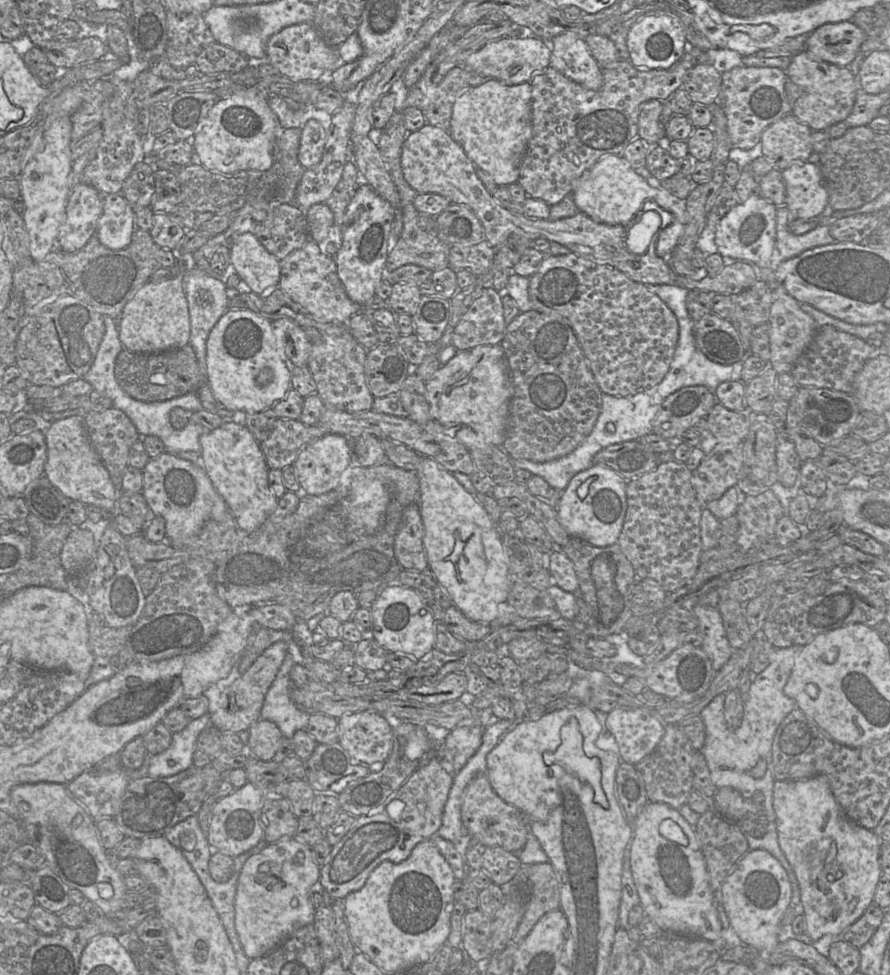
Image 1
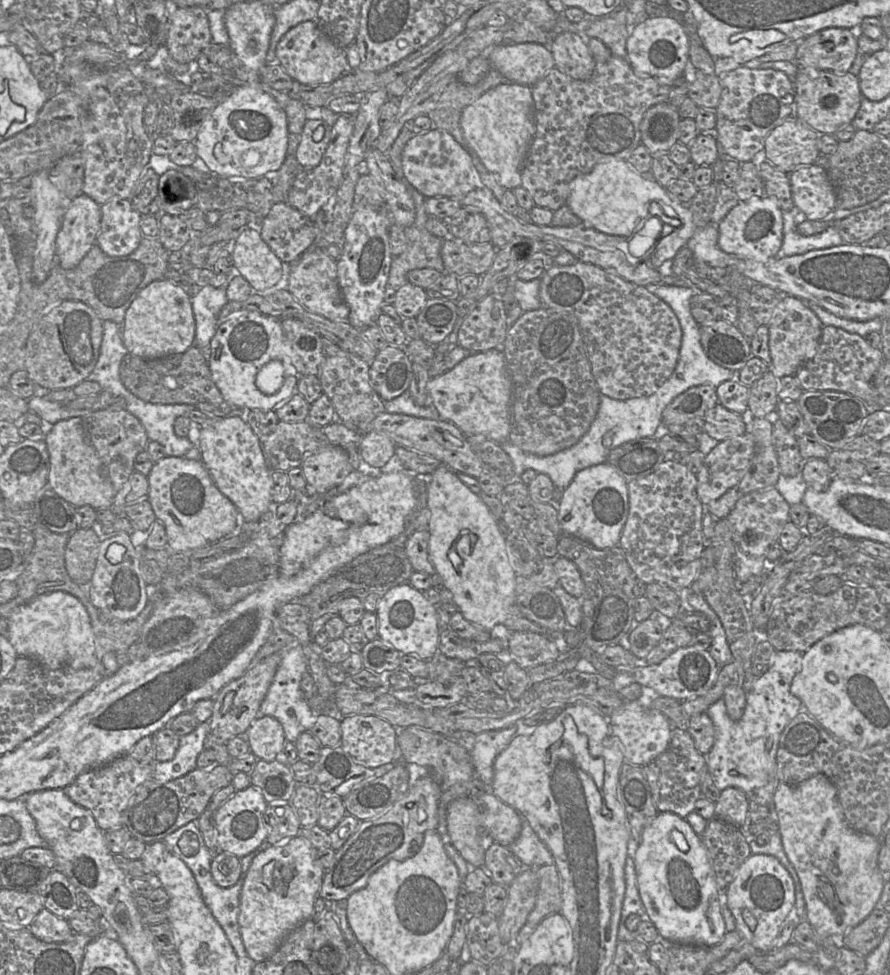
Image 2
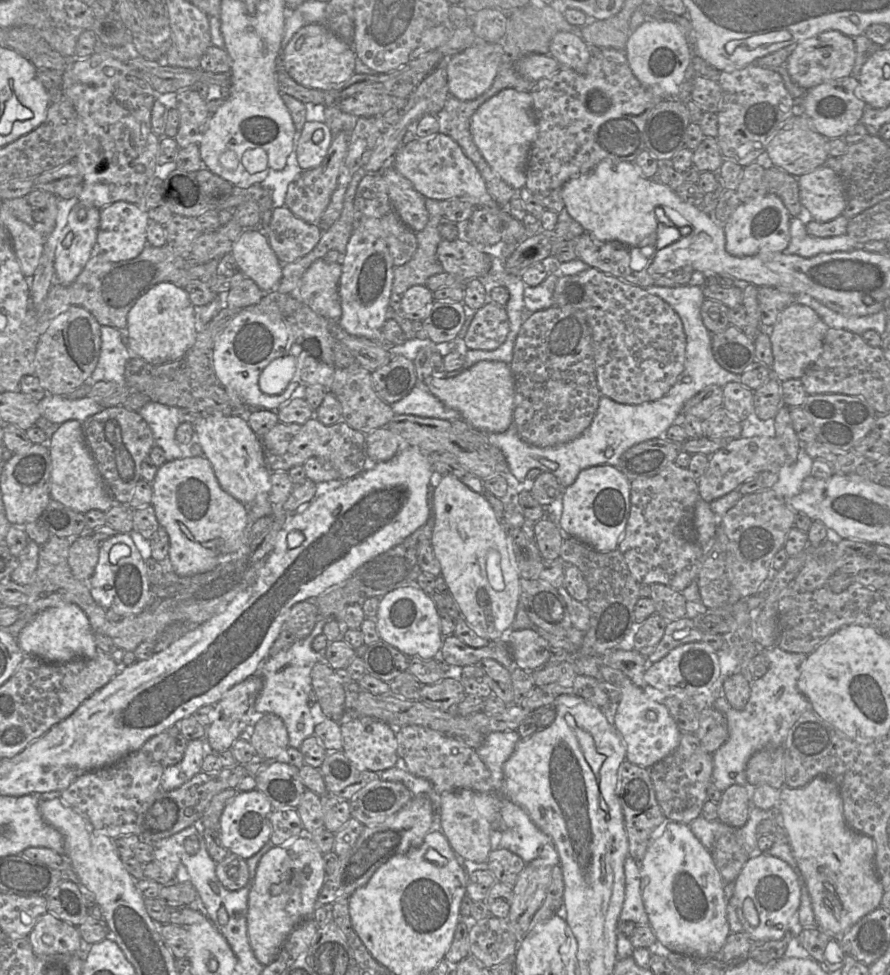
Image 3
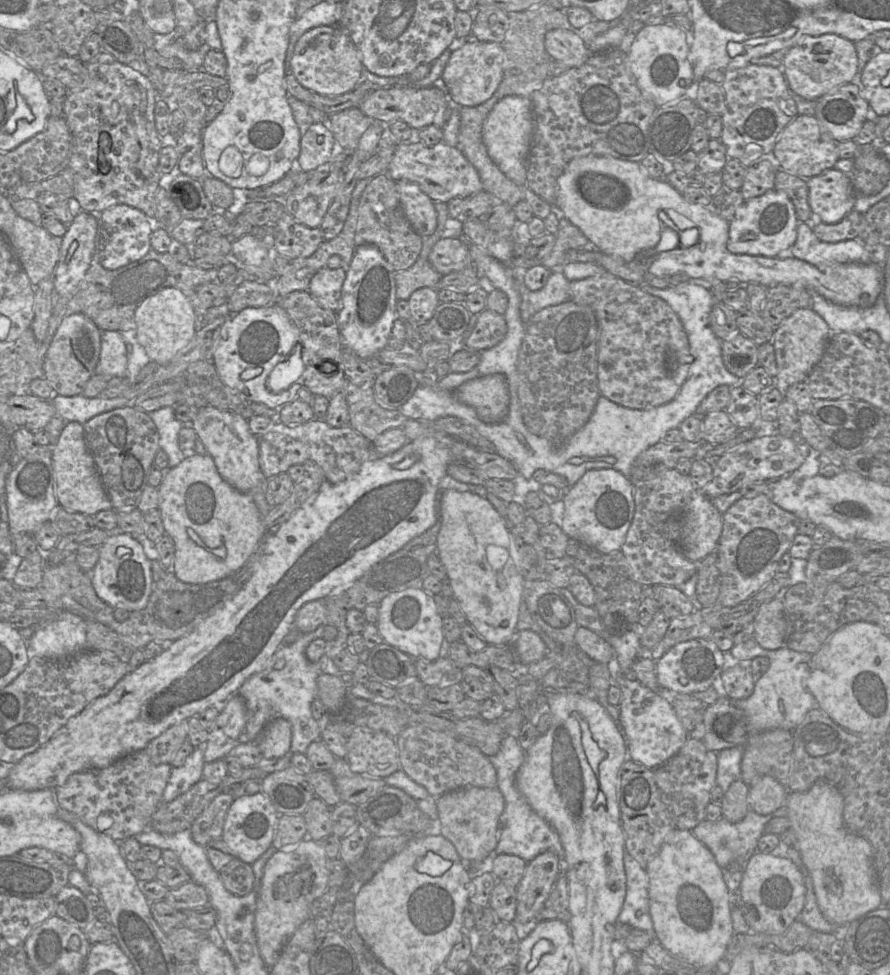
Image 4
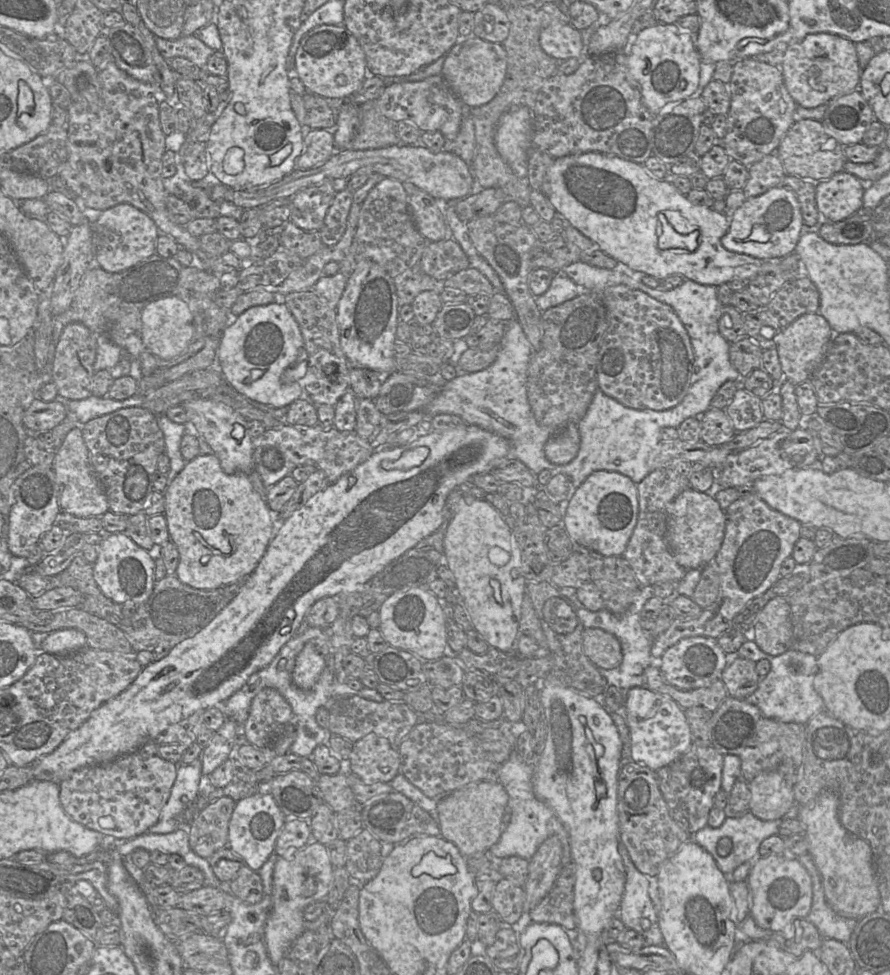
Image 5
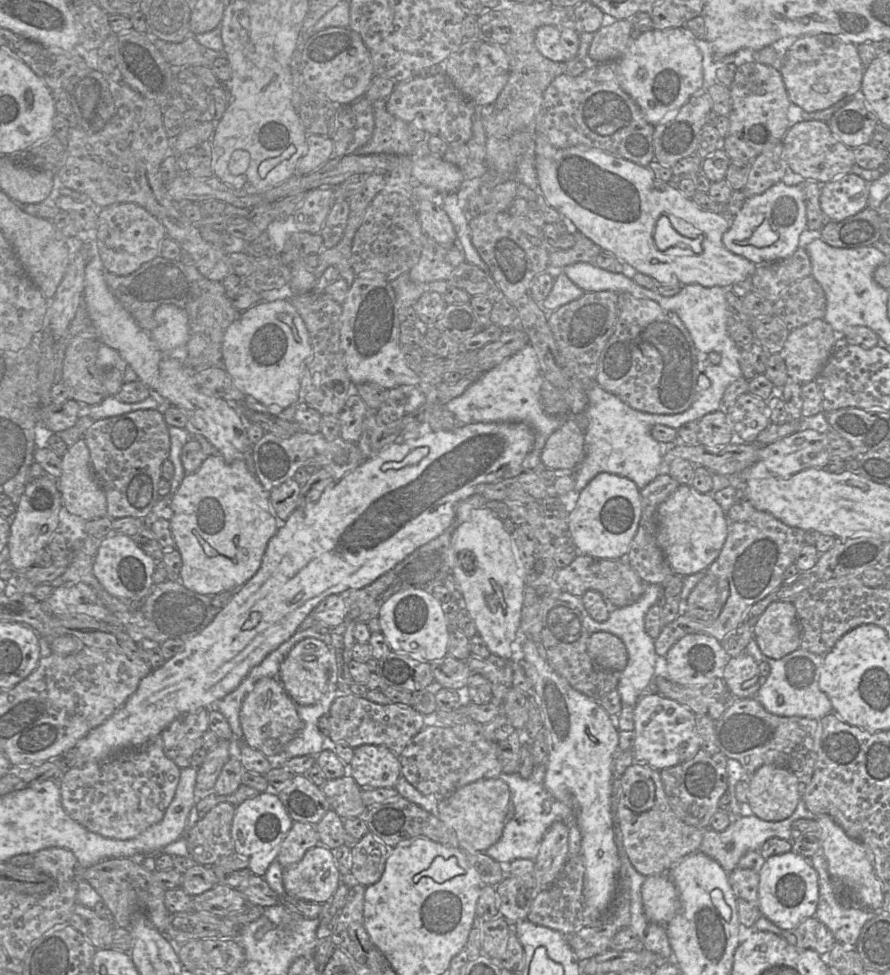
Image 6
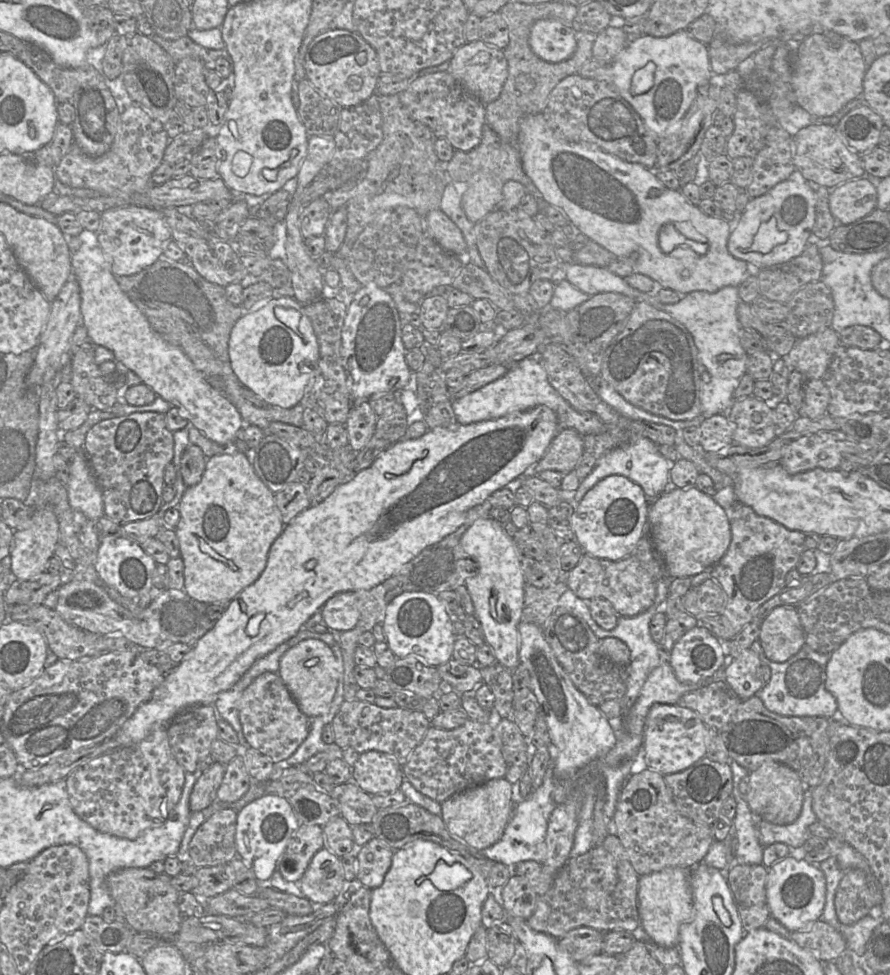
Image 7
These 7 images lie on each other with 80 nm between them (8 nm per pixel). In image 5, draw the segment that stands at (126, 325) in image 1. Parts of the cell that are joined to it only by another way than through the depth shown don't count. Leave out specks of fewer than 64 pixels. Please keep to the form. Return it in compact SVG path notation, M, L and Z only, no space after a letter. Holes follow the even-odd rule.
M176 296L154 300L147 304L141 314L140 337L146 348L159 360L171 360L183 354L195 339L193 315L186 302Z

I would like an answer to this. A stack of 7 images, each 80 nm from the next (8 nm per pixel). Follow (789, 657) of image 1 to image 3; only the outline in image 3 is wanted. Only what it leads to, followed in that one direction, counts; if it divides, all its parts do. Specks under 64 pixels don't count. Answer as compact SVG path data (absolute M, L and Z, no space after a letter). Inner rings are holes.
M777 646L761 651L768 657L770 667L764 676L751 682L751 694L745 708L732 708L724 696L716 699L713 704L713 707L726 718L728 739L712 754L712 782L721 792L734 784L745 787L749 791L750 806L756 787L751 786L746 779L749 759L763 749L784 747L791 727L805 711L811 709L808 699L797 688L797 681L804 669L807 655L786 652Z

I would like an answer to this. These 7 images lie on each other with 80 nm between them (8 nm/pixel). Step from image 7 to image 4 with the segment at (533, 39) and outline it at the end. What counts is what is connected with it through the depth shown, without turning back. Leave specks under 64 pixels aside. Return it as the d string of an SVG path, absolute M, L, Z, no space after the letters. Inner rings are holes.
M571 29L549 30L545 34L544 44L551 57L563 62L568 68L581 66L591 55L589 47Z

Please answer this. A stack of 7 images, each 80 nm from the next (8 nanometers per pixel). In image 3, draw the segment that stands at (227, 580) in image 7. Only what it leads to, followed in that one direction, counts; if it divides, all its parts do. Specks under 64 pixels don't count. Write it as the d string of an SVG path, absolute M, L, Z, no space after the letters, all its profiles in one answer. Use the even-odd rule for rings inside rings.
M206 457L166 461L158 467L151 485L151 504L160 526L169 534L169 561L176 574L201 574L222 563L248 557L248 507L223 490Z

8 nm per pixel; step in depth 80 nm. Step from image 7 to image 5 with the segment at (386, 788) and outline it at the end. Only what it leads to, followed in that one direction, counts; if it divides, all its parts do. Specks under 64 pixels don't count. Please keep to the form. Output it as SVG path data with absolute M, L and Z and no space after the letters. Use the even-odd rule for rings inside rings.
M373 733L353 743L350 758L344 763L347 764L349 772L359 777L366 784L390 783L400 773L399 749L394 749L386 738Z

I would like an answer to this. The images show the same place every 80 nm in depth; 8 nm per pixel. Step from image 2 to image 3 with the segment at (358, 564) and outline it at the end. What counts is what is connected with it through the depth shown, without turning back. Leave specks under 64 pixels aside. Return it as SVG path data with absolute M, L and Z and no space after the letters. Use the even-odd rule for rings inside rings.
M430 480L427 496L429 519L425 525L417 529L400 544L364 563L356 569L351 577L344 583L333 587L315 599L306 600L316 604L320 613L320 619L331 618L343 625L343 618L347 606L351 604L359 604L362 606L369 598L382 598L395 589L415 584L418 576L422 573L417 560L417 547L421 541L431 541L435 524L435 510L433 503L434 489L435 488L431 486Z

